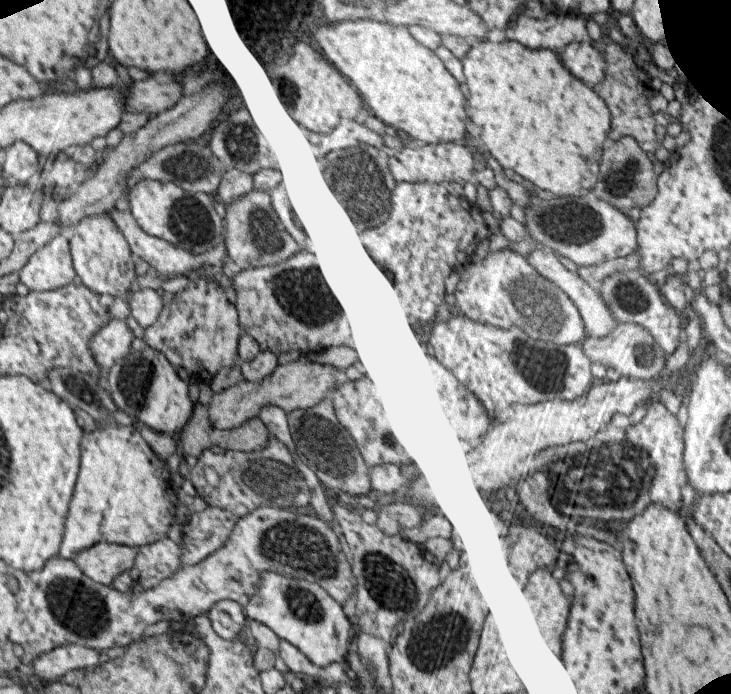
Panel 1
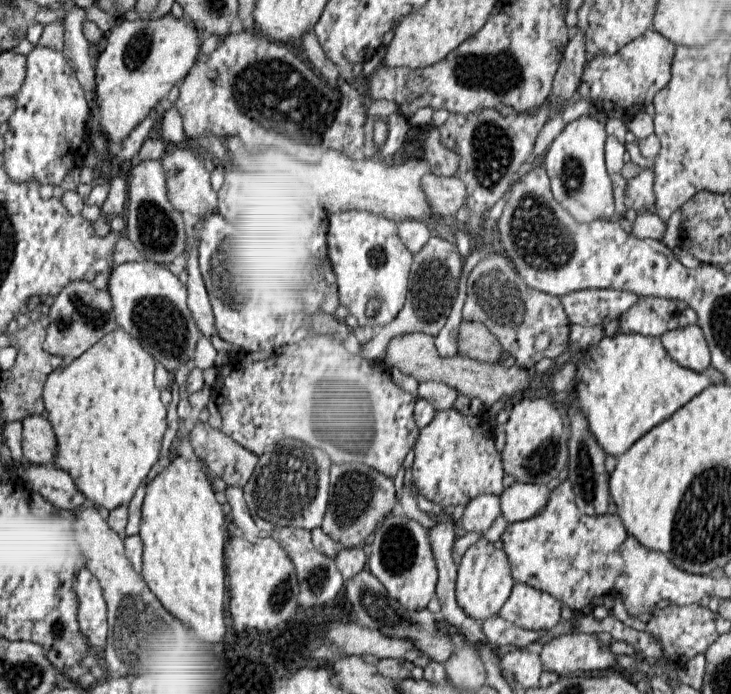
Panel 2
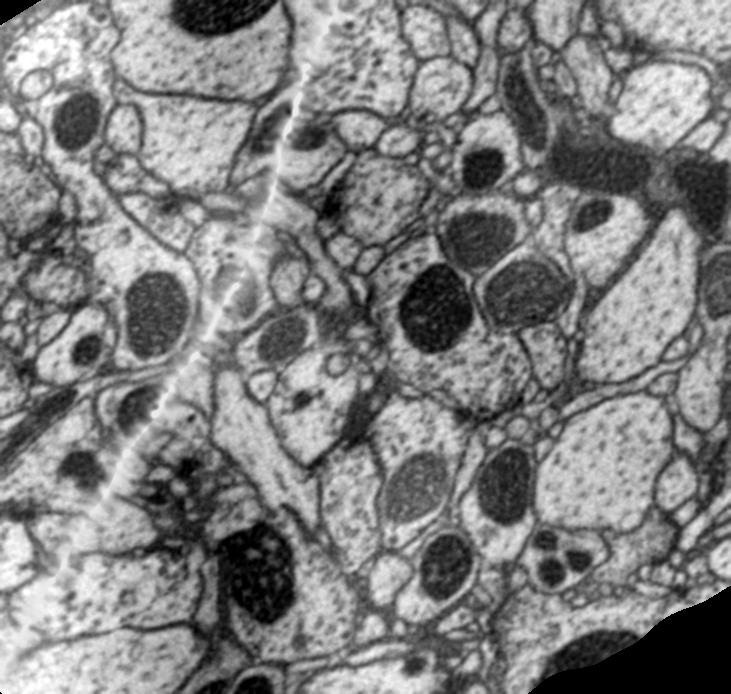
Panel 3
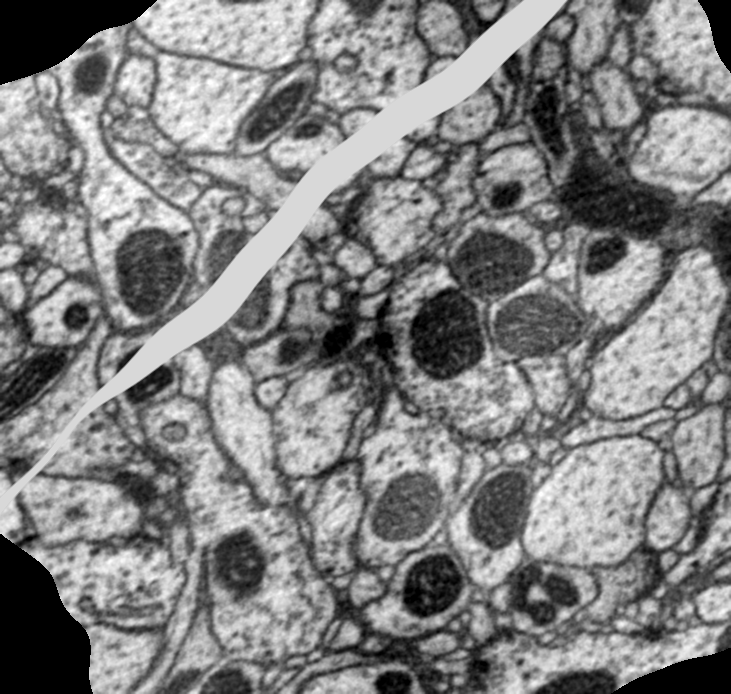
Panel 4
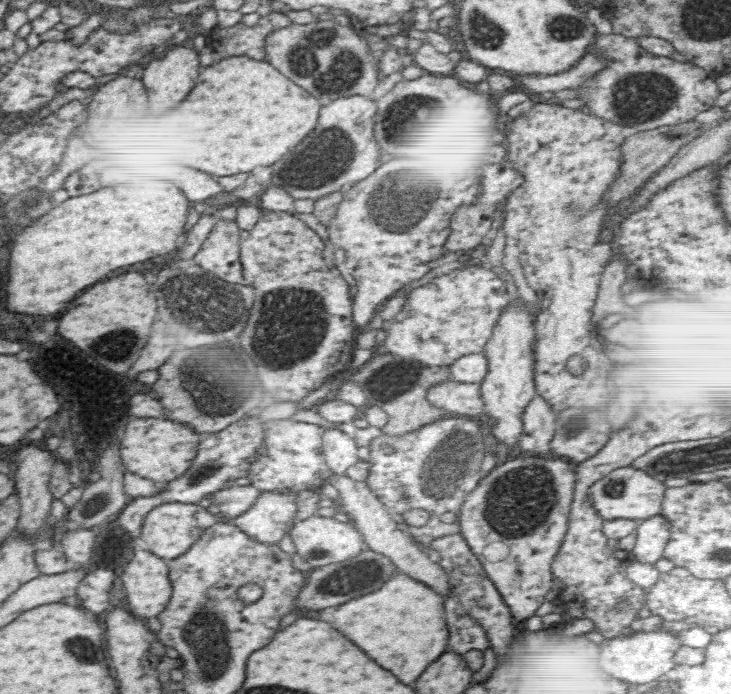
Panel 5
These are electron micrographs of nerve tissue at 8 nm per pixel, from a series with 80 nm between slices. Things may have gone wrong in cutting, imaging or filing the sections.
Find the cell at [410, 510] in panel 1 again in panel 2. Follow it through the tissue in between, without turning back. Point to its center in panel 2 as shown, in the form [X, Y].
[446, 195]

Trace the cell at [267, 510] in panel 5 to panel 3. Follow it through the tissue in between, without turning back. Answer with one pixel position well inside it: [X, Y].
[359, 131]

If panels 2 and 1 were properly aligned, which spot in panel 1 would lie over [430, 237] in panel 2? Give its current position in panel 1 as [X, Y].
[366, 483]

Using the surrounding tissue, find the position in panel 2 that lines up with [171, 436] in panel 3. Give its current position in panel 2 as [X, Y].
[446, 143]

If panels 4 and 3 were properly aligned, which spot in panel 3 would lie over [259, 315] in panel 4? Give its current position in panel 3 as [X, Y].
[247, 306]

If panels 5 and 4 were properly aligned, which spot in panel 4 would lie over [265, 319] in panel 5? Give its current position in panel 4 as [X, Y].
[475, 336]

